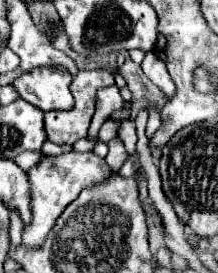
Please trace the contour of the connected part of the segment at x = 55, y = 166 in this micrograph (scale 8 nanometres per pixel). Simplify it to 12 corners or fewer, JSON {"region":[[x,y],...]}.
{"region":[[93,151],[41,155],[28,176],[33,221],[23,243],[39,247],[81,189],[109,165]]}

